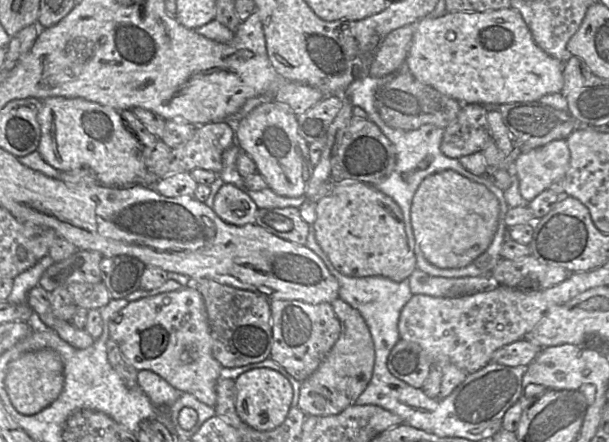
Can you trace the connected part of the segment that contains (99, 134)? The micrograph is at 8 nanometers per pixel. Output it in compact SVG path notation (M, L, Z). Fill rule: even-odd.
M47 97L41 100L38 152L60 172L90 169L99 183L110 188L140 184L147 167L144 146L125 126L120 112L83 98Z

